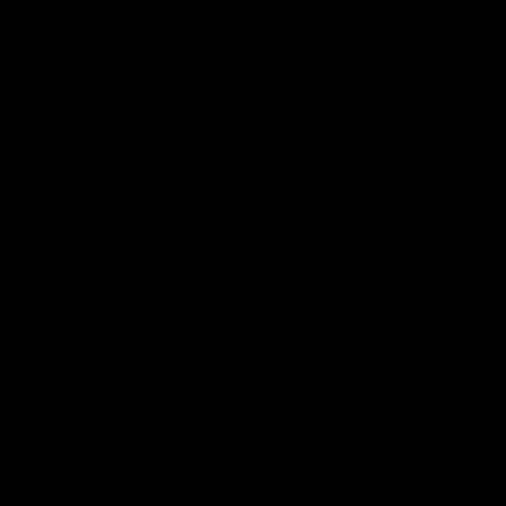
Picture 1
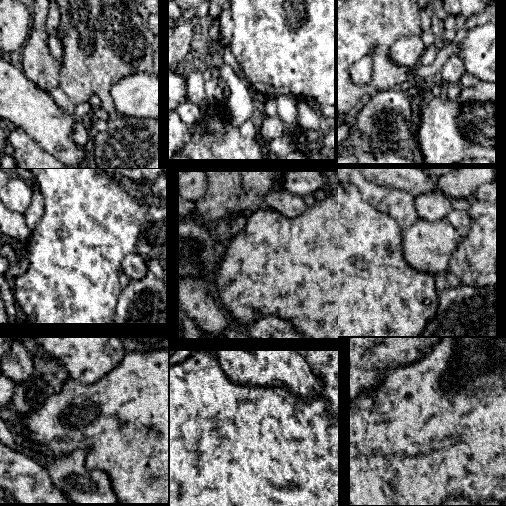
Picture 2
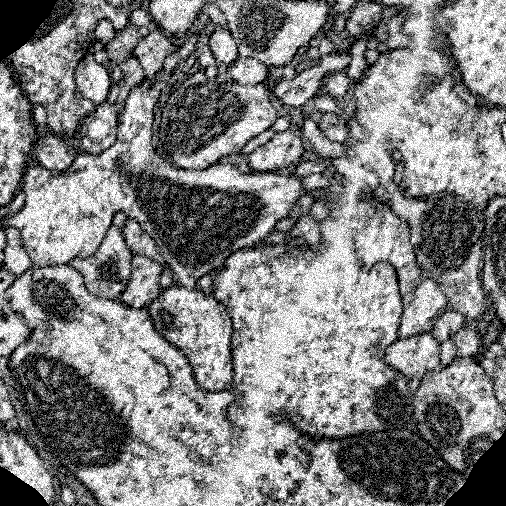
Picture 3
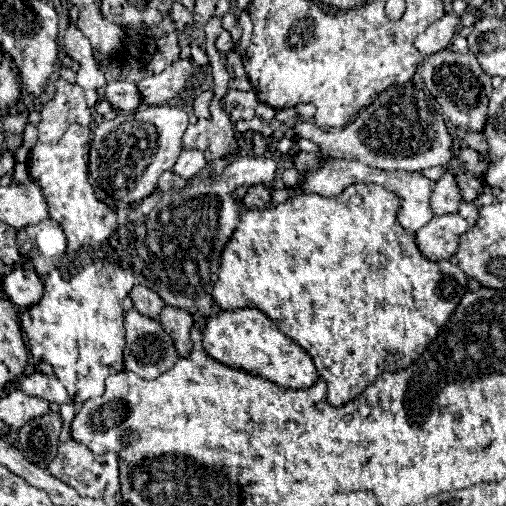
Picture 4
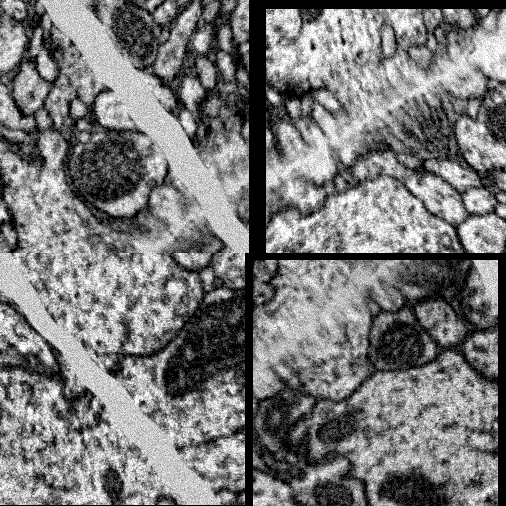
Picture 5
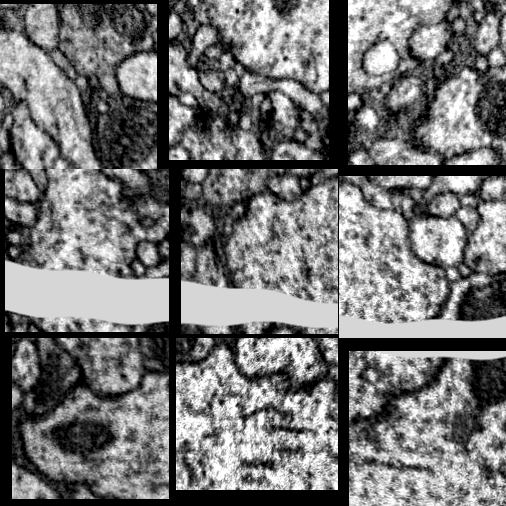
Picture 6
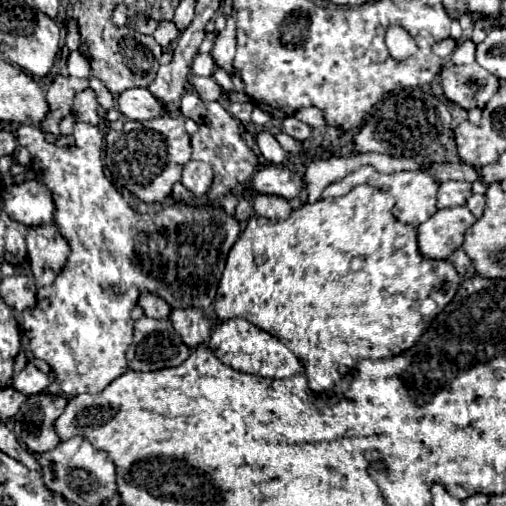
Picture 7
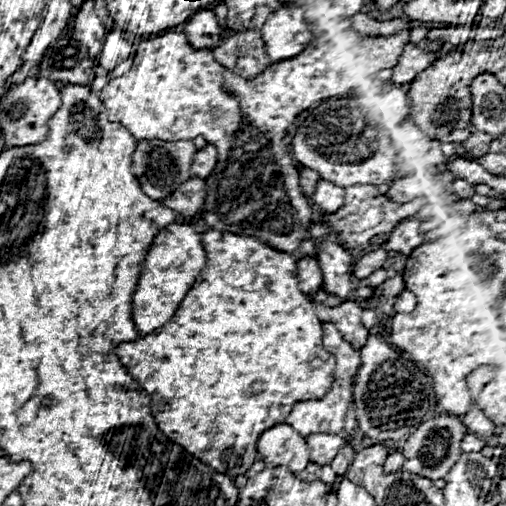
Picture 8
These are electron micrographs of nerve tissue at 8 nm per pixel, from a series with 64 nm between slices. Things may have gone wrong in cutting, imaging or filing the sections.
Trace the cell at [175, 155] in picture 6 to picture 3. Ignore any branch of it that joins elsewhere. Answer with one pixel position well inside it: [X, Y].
[284, 151]

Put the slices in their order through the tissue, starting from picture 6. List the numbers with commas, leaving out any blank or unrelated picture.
6, 2, 5, 7, 8, 4, 3

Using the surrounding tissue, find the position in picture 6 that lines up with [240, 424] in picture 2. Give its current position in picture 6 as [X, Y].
[248, 415]

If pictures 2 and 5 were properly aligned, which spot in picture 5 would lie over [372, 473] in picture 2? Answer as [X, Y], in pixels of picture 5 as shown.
[96, 480]

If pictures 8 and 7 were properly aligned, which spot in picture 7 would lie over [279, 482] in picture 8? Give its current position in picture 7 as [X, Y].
[479, 236]

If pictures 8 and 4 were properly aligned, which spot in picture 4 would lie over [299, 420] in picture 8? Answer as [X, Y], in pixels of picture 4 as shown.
[412, 222]

